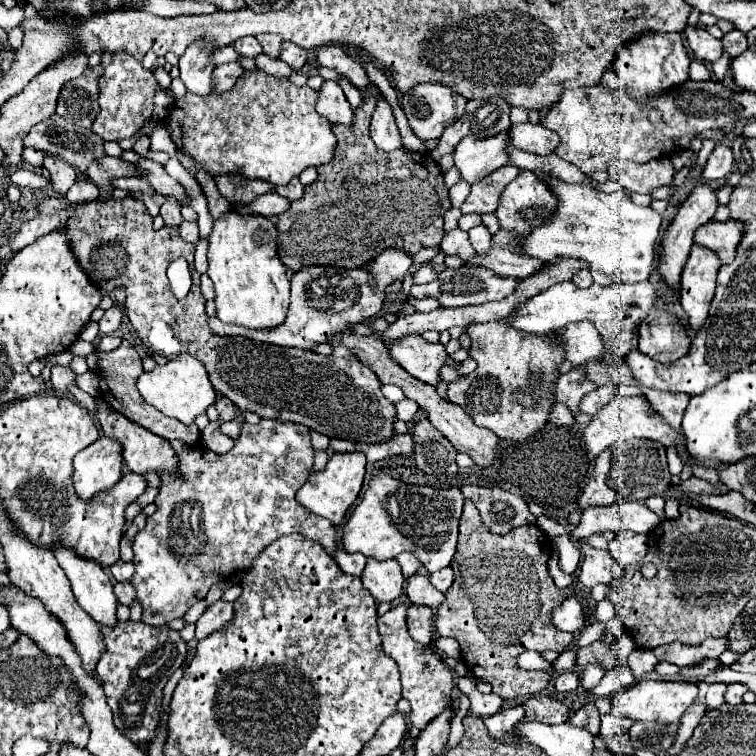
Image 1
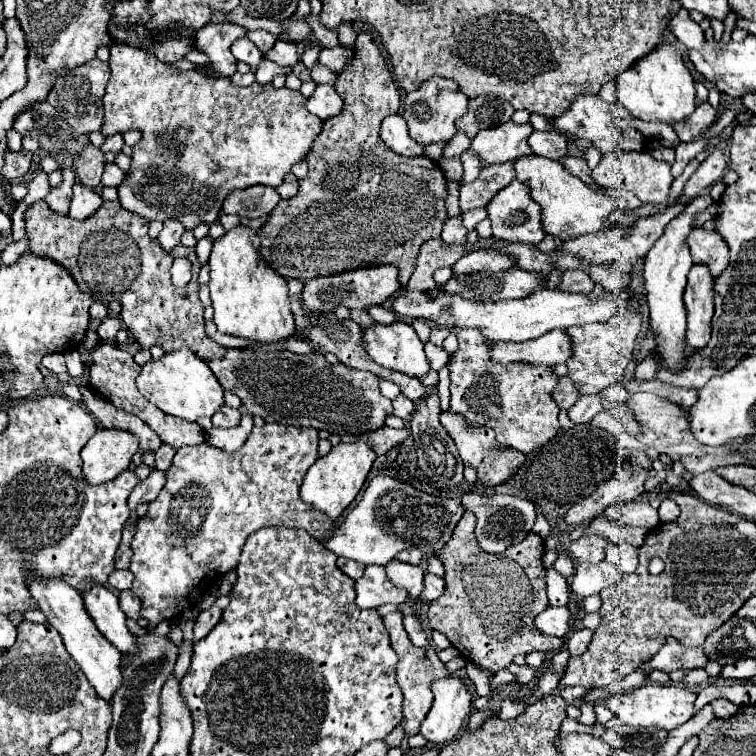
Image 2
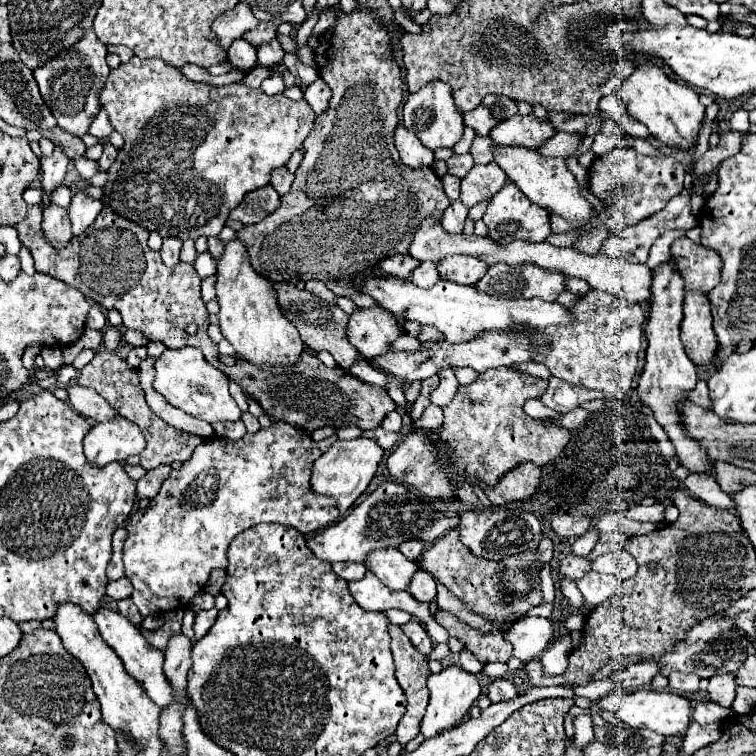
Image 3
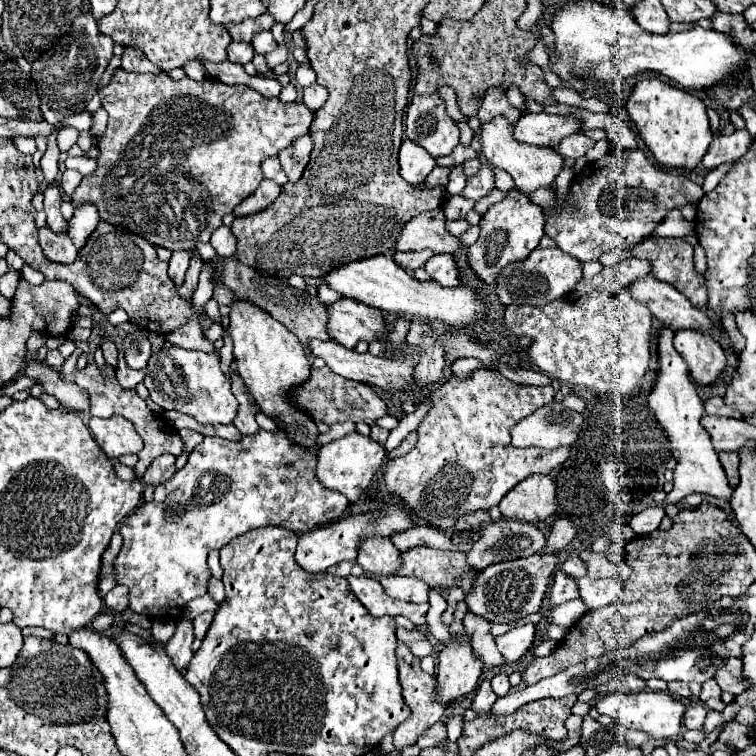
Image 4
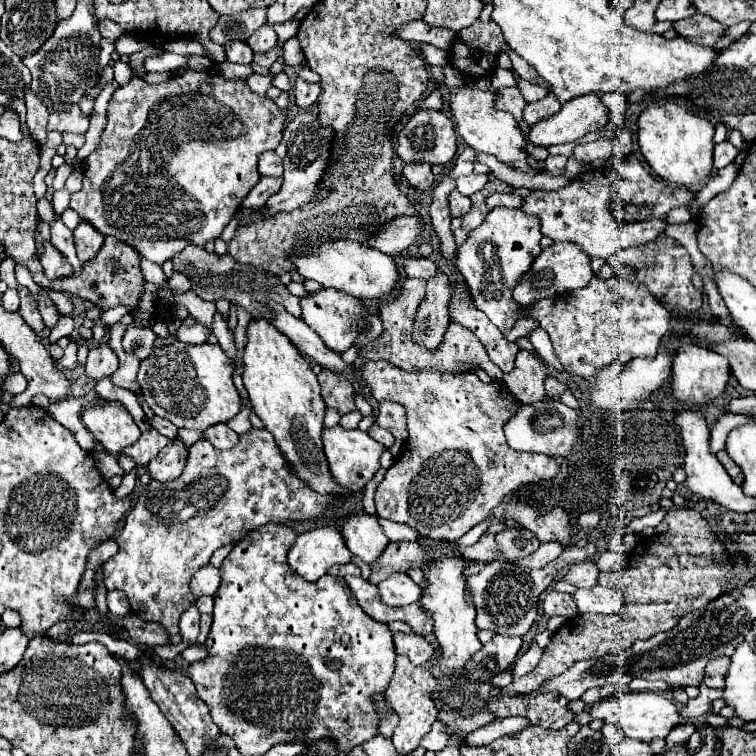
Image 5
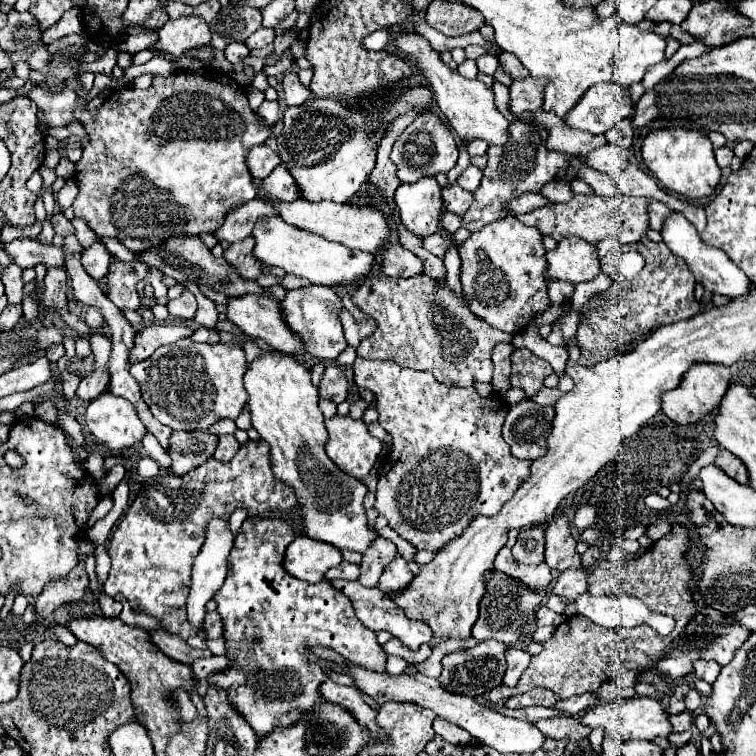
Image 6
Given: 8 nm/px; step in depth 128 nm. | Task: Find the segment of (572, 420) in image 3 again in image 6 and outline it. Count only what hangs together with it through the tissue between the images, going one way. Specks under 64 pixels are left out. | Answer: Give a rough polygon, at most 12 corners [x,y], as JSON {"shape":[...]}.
{"shape":[[508,408],[502,438],[520,460],[544,456],[554,408]]}

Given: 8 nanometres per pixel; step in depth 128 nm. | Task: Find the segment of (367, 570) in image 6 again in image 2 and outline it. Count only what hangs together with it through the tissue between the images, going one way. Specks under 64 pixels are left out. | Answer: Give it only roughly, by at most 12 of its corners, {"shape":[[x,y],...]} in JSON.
{"shape":[[466,512],[438,552],[430,626],[492,672],[552,654],[544,540],[480,552]]}

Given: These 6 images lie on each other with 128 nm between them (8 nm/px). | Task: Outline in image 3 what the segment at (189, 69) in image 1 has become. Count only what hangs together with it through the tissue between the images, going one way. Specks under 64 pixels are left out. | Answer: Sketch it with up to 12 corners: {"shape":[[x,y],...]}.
{"shape":[[238,2],[212,22],[226,50],[260,20]]}

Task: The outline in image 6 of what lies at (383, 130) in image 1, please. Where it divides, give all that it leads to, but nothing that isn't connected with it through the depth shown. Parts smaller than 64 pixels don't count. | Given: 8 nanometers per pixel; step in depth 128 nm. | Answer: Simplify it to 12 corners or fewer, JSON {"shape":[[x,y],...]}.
{"shape":[[434,178],[402,184],[396,204],[420,238],[438,230],[440,186]]}

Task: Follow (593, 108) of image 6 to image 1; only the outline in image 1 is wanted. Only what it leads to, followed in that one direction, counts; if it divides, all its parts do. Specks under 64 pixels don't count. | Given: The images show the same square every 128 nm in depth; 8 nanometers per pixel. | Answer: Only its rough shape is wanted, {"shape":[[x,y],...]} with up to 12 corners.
{"shape":[[510,130],[466,136],[454,150],[462,180],[474,184],[508,164]]}

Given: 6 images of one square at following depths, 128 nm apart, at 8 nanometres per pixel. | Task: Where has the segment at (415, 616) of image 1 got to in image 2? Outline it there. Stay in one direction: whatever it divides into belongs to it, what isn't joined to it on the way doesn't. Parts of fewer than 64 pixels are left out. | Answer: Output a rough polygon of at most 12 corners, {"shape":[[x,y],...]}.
{"shape":[[404,616],[404,630],[414,646],[428,646],[422,624]]}

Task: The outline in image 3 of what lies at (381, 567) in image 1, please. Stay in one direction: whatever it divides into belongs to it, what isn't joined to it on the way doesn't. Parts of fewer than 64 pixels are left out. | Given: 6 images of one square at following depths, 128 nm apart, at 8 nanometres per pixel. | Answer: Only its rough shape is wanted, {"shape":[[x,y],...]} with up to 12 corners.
{"shape":[[372,572],[348,582],[364,610],[400,608],[422,622],[430,604],[390,590]]}

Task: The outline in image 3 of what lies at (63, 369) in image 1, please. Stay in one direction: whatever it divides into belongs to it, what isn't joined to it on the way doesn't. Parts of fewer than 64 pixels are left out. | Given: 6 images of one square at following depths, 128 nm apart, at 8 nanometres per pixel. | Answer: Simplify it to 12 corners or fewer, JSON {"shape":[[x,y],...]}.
{"shape":[[42,346],[40,354],[48,370],[62,366],[58,346]]}

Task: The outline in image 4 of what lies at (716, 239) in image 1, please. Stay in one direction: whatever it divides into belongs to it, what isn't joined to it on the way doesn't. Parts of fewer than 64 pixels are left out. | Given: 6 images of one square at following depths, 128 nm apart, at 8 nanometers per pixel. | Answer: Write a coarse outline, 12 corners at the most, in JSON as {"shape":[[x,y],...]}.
{"shape":[[648,238],[632,258],[706,306],[704,276],[694,272],[692,246],[682,238]]}

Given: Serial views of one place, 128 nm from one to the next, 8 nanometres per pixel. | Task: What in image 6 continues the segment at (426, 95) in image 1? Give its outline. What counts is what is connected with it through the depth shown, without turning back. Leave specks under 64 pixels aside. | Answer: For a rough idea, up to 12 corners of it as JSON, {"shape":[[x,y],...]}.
{"shape":[[416,116],[390,160],[402,184],[450,172],[458,146],[438,116]]}

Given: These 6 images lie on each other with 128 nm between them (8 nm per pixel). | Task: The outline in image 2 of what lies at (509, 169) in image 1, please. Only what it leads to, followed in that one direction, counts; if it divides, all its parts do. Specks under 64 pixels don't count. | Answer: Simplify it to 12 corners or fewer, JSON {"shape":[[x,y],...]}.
{"shape":[[510,162],[490,164],[460,188],[460,210],[484,208],[514,180]]}

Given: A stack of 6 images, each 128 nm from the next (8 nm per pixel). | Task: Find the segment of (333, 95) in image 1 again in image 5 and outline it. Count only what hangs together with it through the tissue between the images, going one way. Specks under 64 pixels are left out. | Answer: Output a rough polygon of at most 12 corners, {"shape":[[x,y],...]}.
{"shape":[[302,78],[292,84],[294,104],[310,110],[320,96],[320,86]]}

